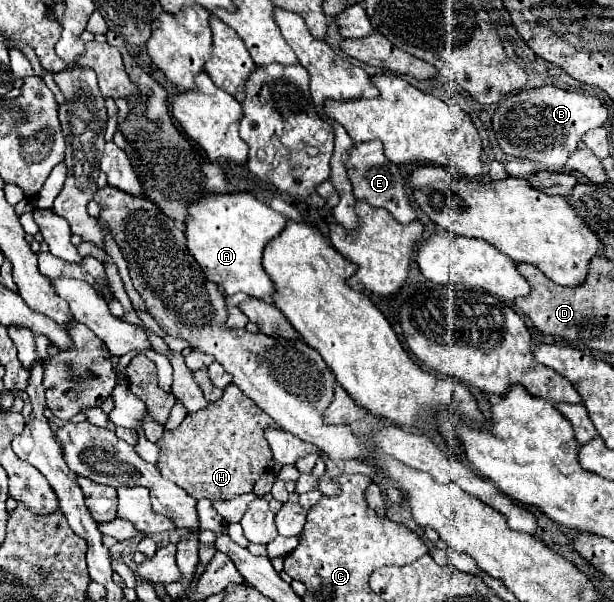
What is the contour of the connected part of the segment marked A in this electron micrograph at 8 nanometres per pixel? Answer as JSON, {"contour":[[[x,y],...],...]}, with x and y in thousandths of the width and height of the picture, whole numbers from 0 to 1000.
{"contour":[[[344,321],[331,324],[308,344],[308,360],[301,367],[301,397],[308,420],[334,450],[337,467],[353,470],[366,490],[396,483],[406,493],[432,497],[445,490],[448,477],[425,440],[428,414],[435,400],[461,384],[461,377],[464,360],[406,321]]]}

